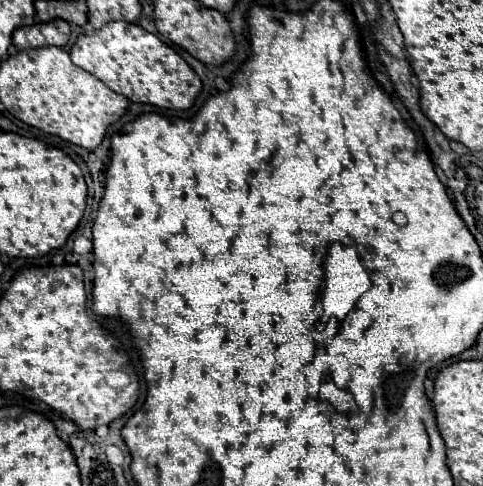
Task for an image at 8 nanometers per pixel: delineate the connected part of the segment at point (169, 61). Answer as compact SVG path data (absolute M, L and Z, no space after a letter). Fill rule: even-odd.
M127 21L107 23L95 35L79 35L69 55L77 67L95 75L111 91L125 95L133 103L151 103L159 109L187 111L203 89L201 79L181 55L157 35Z

